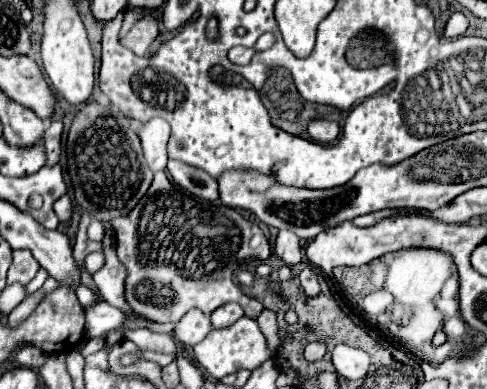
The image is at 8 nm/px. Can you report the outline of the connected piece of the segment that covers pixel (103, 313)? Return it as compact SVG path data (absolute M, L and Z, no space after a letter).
M100 300L84 308L84 316L86 316L86 334L90 338L104 336L106 332L122 326L126 320L118 308L110 306L108 302L100 302Z

